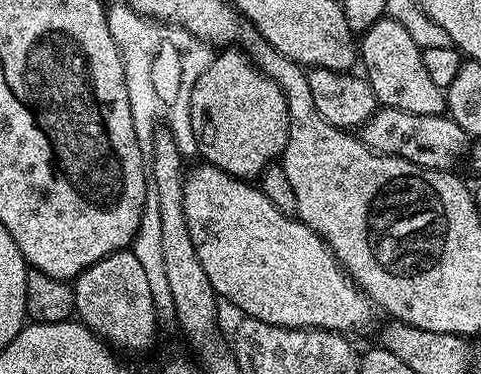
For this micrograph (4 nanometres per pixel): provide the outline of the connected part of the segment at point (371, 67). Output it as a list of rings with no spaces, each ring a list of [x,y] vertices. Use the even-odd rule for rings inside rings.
[[[384,16],[376,24],[368,27],[361,35],[360,66],[366,69],[364,77],[382,106],[391,106],[404,112],[416,112],[420,116],[445,115],[447,113],[446,95],[444,90],[437,87],[435,81],[428,76],[428,69],[425,67],[423,58],[423,49],[416,44],[415,40],[412,40],[404,25],[397,23],[396,20]]]

